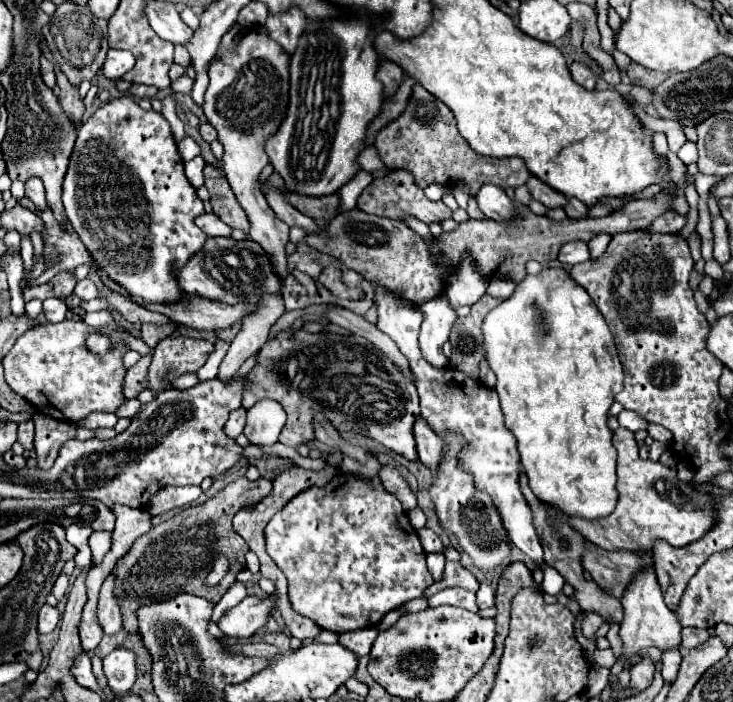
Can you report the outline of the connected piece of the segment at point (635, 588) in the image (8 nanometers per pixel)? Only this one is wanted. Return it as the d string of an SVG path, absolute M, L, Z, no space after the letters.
M653 566L643 568L635 578L633 584L629 584L629 588L625 590L623 598L621 598L623 610L625 610L625 618L619 630L619 636L623 640L623 660L625 660L625 668L629 668L627 660L631 656L635 656L639 650L643 648L659 648L661 652L665 650L675 650L681 648L681 624L679 618L675 616L675 612L671 612L665 602L663 602L663 594L661 588L657 584L657 578L653 574Z

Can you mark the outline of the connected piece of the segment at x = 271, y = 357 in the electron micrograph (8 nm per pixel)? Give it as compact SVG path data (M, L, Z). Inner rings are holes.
M287 328L279 332L273 340L269 340L257 354L253 370L247 374L247 384L243 390L243 408L249 410L257 400L271 398L283 406L287 412L287 424L279 436L279 442L285 446L299 446L307 444L315 438L313 416L315 412L323 412L325 418L333 424L339 432L359 432L375 442L383 444L387 450L405 456L411 462L417 462L417 448L413 438L413 424L419 416L419 396L415 390L413 380L405 378L401 368L393 364L381 350L373 348L369 342L361 340L359 336L341 336L331 332L309 334L305 328ZM347 350L353 350L357 358L347 364Z

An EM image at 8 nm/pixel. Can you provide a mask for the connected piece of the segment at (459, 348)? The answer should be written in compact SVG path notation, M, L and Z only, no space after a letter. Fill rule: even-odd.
M485 294L477 304L471 306L471 314L459 318L453 328L449 342L453 346L451 354L451 368L459 368L471 378L479 376L479 362L485 360L483 348L483 320L491 308L495 308L501 300L495 296Z

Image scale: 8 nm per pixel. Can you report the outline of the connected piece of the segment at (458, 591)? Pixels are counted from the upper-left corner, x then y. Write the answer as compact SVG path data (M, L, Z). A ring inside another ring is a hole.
M445 588L445 590L429 596L427 602L429 602L431 608L449 604L449 606L465 608L469 612L477 612L479 610L477 602L475 602L475 592L469 592L469 590L463 590L463 588Z

